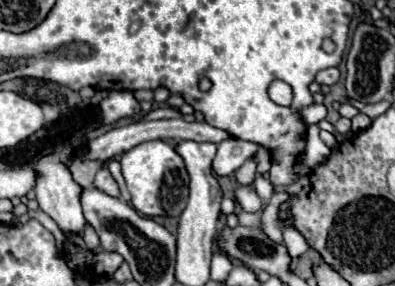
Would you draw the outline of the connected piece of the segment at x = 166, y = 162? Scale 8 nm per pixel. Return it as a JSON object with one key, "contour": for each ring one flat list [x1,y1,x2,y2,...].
{"contour":[[158,139,140,143,122,155,120,165,132,195,132,207,138,213,146,217,178,217,182,213,188,199,188,173,172,145]]}

